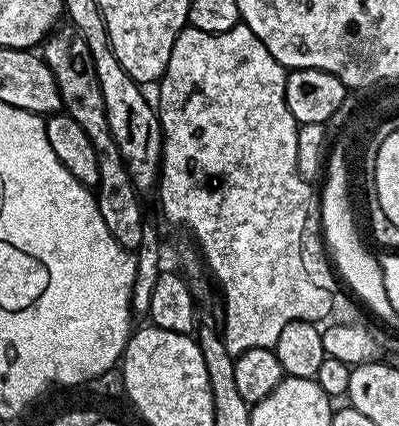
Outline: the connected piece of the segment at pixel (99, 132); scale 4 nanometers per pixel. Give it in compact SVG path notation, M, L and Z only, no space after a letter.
M59 27L42 42L41 56L49 71L53 71L53 79L57 81L59 94L63 100L63 109L81 123L85 135L93 143L93 151L97 151L97 200L101 219L105 219L105 227L121 243L121 247L138 251L141 247L141 235L145 218L143 209L139 206L140 194L131 182L129 171L121 159L121 151L109 131L109 119L105 113L105 100L102 98L101 87L98 85L93 59L90 57L89 47L79 32L71 27Z

